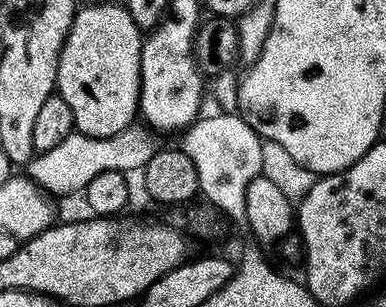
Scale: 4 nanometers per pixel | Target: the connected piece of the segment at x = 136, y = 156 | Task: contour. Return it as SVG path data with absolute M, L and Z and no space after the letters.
M128 126L118 135L108 137L88 137L74 131L53 150L33 156L26 166L27 176L46 193L55 196L83 192L90 180L102 171L120 171L125 175L130 171L139 172L156 153L158 143L155 143L155 136L147 128L137 127Z

